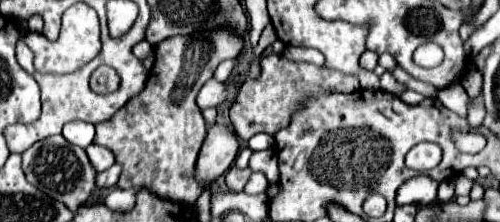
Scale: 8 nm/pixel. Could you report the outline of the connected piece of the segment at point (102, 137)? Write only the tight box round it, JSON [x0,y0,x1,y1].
[93,30,243,206]

